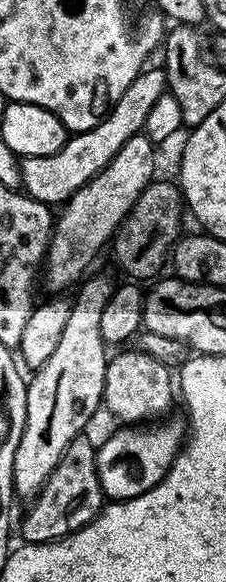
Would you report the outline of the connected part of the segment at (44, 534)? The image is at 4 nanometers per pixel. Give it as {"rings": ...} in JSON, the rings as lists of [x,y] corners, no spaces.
{"rings":[[[85,435],[74,438],[53,474],[28,506],[29,514],[21,521],[21,533],[25,536],[22,538],[26,542],[58,541],[59,538],[74,533],[76,529],[90,525],[101,513],[107,498],[101,489],[101,480],[97,474],[98,446],[92,445],[87,438]]]}

